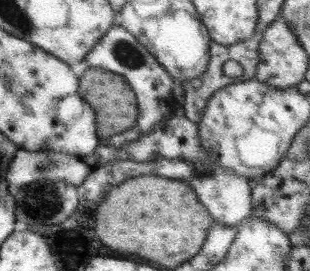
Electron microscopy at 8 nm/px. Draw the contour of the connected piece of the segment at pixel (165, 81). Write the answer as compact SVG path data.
M117 23L108 29L85 57L85 61L91 68L104 68L121 75L138 100L135 127L130 129L129 133L111 135L108 139L101 139L102 142L107 142L112 147L123 147L129 141L140 137L140 133L148 133L154 129L161 119L172 113L175 103L171 94L174 87L173 77L158 63L150 50L146 49L125 27Z

